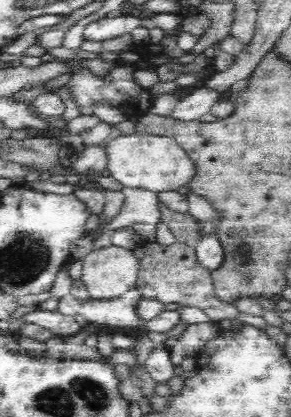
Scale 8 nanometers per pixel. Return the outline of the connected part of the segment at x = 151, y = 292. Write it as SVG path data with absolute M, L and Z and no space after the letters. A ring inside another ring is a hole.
M141 240L131 250L139 261L136 289L141 297L154 298L163 304L173 302L181 306L200 308L213 323L239 318L241 311L235 306L227 306L217 300L212 287L212 271L198 263L191 244L176 240L175 244L162 246L156 242Z

